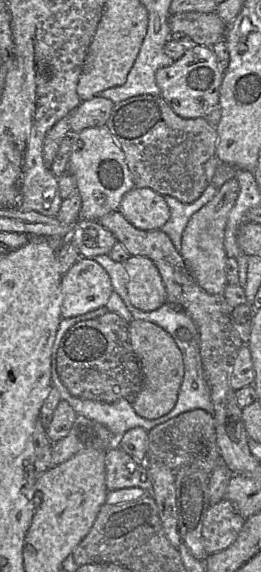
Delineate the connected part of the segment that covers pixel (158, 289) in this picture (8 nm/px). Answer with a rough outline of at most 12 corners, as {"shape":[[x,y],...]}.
{"shape":[[130,256],[130,302],[154,311],[166,301],[158,268],[144,256]]}

